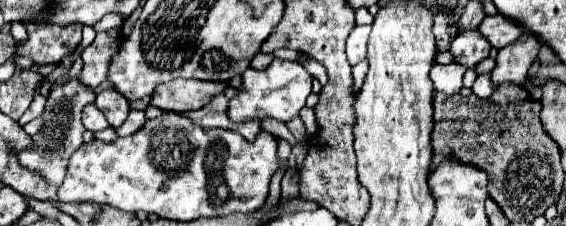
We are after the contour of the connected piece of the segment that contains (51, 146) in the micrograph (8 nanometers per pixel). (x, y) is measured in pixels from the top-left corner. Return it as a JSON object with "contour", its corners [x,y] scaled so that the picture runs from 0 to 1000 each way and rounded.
{"contour":[[[125,354],[125,363],[115,363],[104,389],[97,389],[87,416],[80,487],[72,504],[72,522],[80,531],[76,575],[69,575],[55,611],[58,619],[55,655],[41,655],[41,673],[34,673],[34,717],[41,726],[41,743],[69,761],[69,779],[76,779],[76,796],[87,823],[104,823],[115,788],[115,743],[118,743],[125,681],[147,637],[143,602],[147,602],[150,566],[143,549],[143,496],[164,442],[168,442],[168,407],[157,398],[150,372],[143,372],[140,354]]]}

